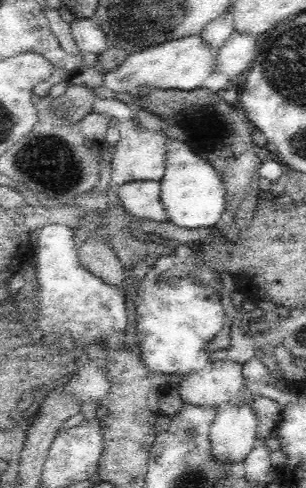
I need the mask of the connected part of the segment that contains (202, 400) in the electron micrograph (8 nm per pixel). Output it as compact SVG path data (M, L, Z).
M228 358L208 361L202 368L185 374L179 383L181 399L186 404L221 407L243 385L242 365Z

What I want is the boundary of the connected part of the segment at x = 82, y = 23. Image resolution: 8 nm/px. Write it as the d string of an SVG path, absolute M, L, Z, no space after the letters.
M92 18L74 19L71 22L71 33L76 41L76 46L81 52L94 52L99 55L109 47L106 33L98 26Z

